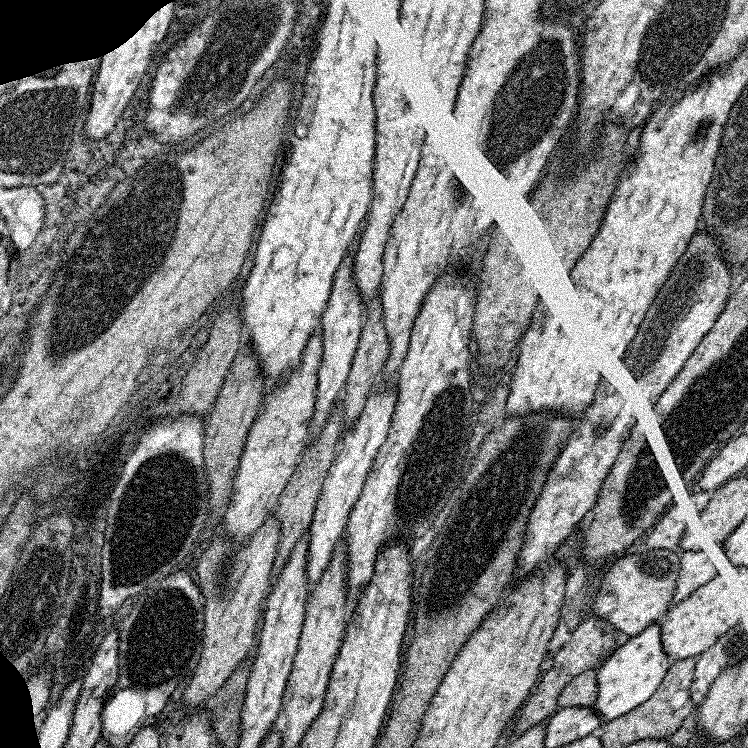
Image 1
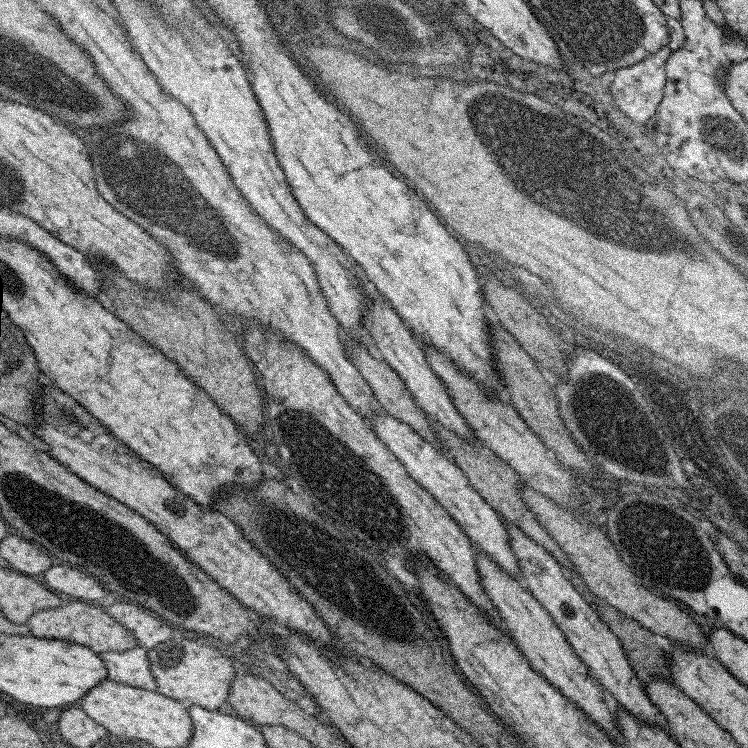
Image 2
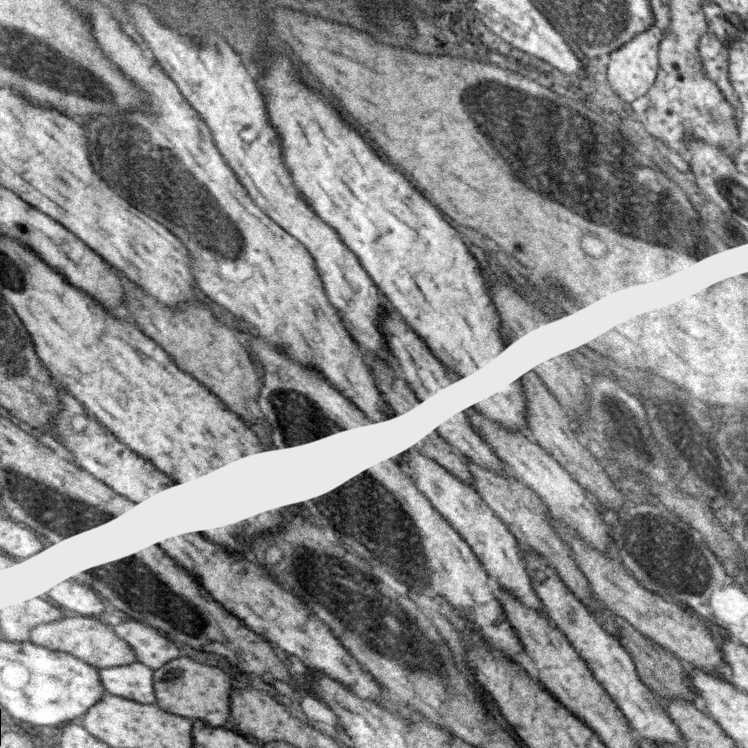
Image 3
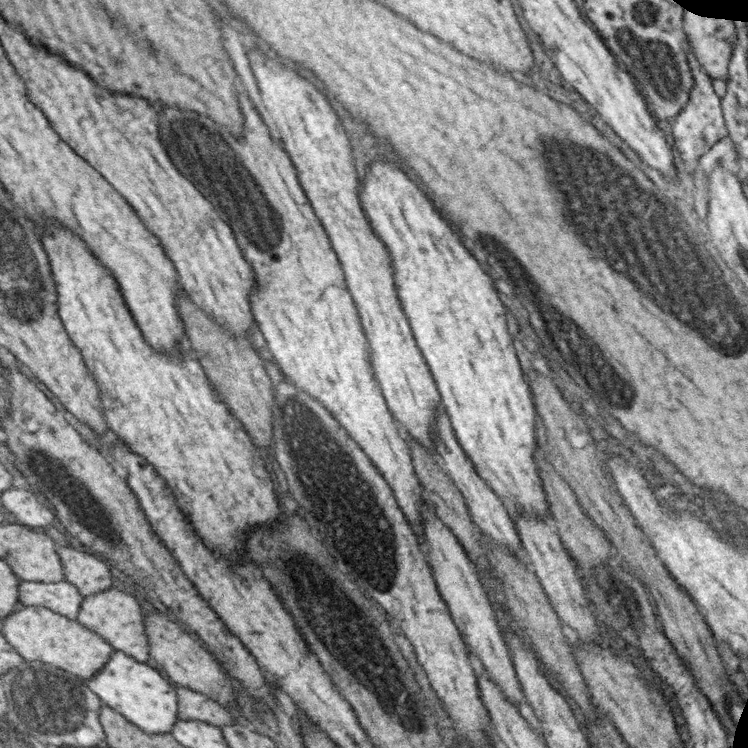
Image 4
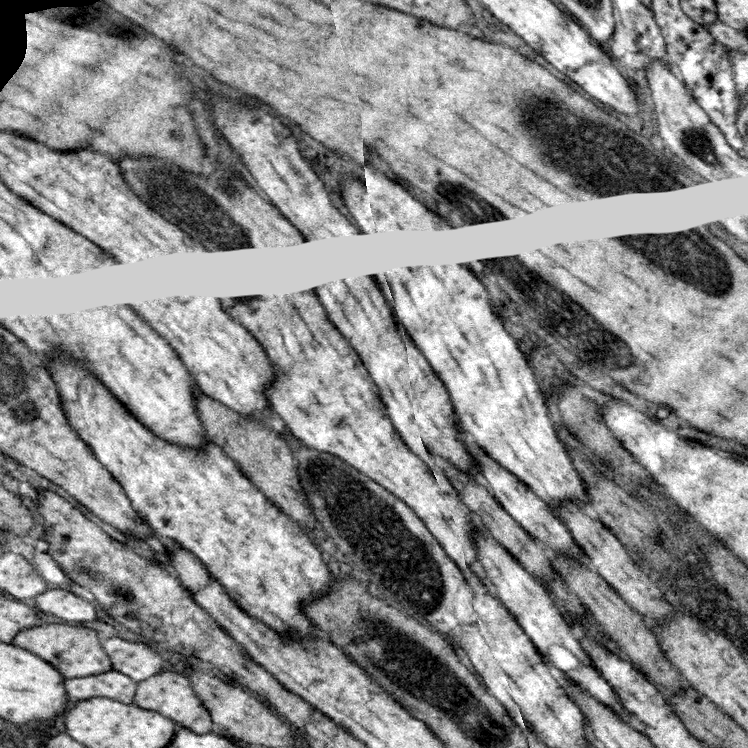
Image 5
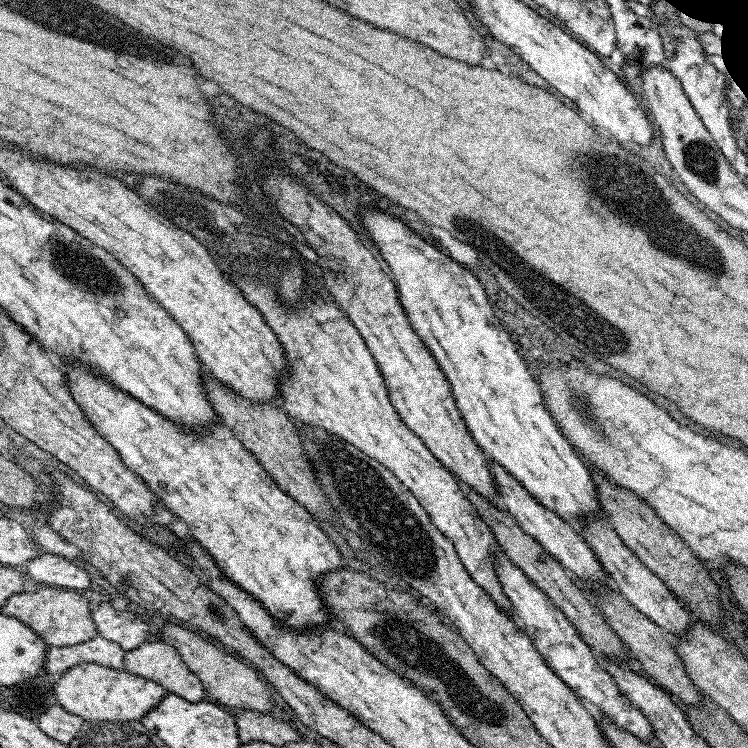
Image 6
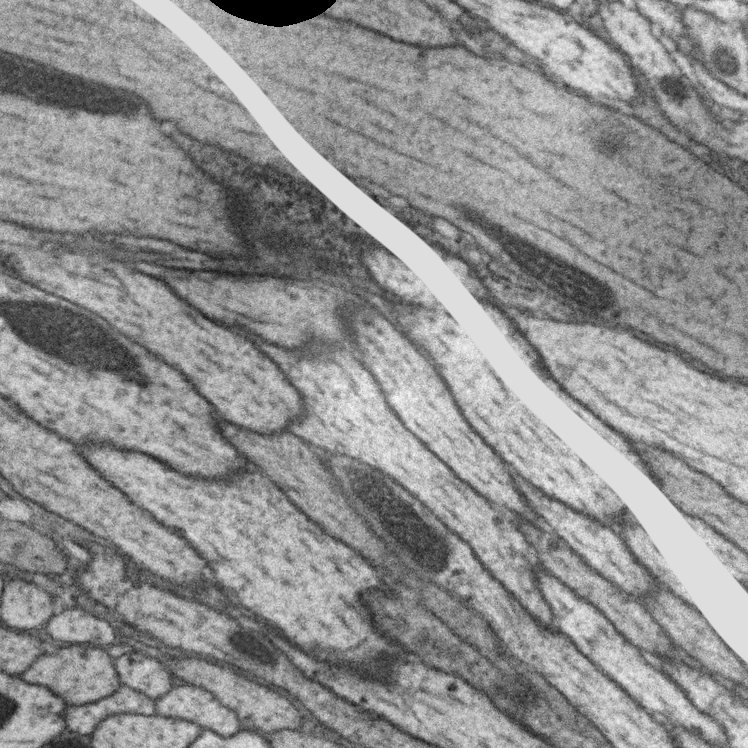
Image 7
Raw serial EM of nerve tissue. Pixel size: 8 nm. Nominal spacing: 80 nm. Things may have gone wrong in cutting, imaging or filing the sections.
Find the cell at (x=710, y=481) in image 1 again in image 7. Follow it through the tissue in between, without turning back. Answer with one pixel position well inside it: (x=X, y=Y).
(x=72, y=625)

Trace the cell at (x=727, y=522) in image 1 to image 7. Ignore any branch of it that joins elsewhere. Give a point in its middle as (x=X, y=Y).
(x=81, y=675)

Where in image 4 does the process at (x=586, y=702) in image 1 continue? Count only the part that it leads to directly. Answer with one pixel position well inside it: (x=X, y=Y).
(x=193, y=706)

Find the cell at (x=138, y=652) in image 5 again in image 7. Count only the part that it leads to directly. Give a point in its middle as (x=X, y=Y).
(x=133, y=670)

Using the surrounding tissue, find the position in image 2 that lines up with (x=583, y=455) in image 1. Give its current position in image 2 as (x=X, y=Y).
(x=198, y=525)

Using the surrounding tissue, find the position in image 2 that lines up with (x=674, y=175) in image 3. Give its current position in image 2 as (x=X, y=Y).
(x=680, y=189)

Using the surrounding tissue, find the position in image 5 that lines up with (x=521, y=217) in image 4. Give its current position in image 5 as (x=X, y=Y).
(x=480, y=162)

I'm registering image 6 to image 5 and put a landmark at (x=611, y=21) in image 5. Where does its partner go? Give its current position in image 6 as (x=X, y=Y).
(x=615, y=40)

